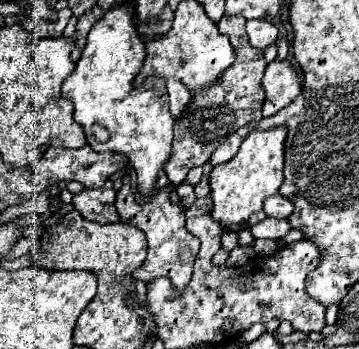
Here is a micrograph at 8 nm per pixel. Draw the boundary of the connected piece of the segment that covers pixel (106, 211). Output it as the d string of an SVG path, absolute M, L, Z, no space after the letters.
M108 179L104 183L104 187L100 187L100 189L84 189L82 193L76 193L72 199L72 205L88 221L116 223L116 221L120 221L120 217L116 213L114 199L116 199L116 191L112 187L112 181Z

